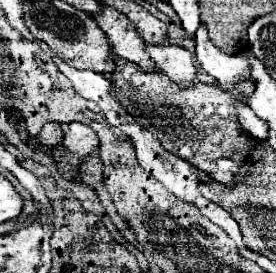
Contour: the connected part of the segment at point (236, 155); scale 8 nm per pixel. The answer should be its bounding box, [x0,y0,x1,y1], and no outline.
[106,55,260,187]

